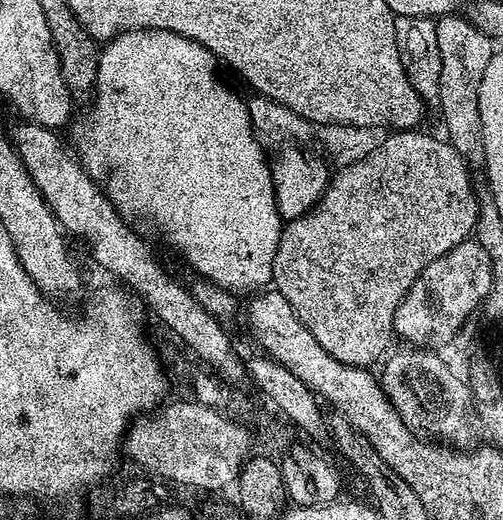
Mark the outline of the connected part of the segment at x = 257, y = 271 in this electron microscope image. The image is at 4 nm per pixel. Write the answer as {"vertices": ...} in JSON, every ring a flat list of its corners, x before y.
{"vertices":[[128,30,122,34,118,34,114,39,111,39,110,42,99,51,97,75,102,78,102,98,106,98,106,102,102,102,102,118,106,118,106,122,110,122,110,126,114,126,114,134,110,134,110,142,106,142,106,146,94,146,94,158,106,158,106,154,110,154,110,167,106,166,106,162,90,162,90,167,87,171,95,178,101,178,101,176,106,177,107,182,104,182,106,194,109,196,110,202,117,208,118,213,123,217,130,220,135,220,134,218,150,220,156,223,160,232,163,230,178,230,178,246,182,246,182,249,177,253,180,254,183,250,186,250,186,254,190,254,190,259,185,263,191,269,195,269,196,271,194,272,199,277,208,278,210,282,214,282,217,286,224,287,224,289,232,292,239,292,238,290,250,290,249,292,254,292,267,287,273,279,276,248,279,247,279,237,282,235,284,220,275,202,274,181,271,179,272,166,269,162,267,151,260,139,258,139,254,131,254,126,251,124,249,105,244,98,242,100,232,89,226,88,225,84,218,78,216,68,218,69,217,58,208,52,199,42,188,40,187,37,182,37,178,33,172,33,170,30]]}

